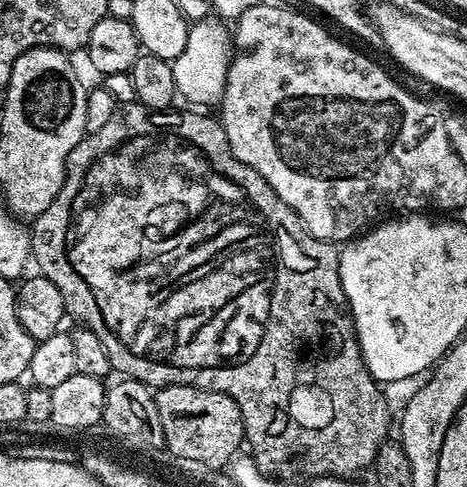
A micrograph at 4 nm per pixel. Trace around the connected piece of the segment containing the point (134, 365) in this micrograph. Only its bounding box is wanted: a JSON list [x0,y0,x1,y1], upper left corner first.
[34,231,202,391]

